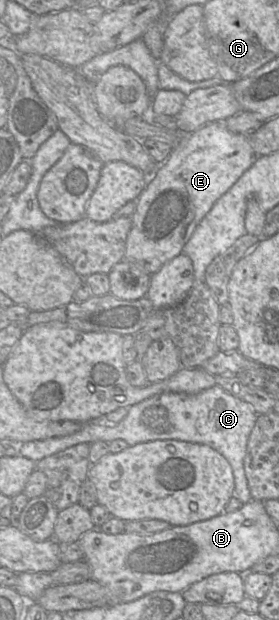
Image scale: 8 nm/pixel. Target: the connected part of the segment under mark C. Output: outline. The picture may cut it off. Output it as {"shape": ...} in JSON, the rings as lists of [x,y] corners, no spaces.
{"shape":[[[218,384],[196,394],[184,392],[164,392],[153,395],[130,407],[123,420],[109,424],[105,419],[90,421],[77,432],[43,440],[35,440],[18,445],[19,454],[38,462],[50,455],[80,443],[92,444],[96,441],[111,442],[122,439],[129,446],[155,440],[180,440],[212,447],[222,454],[233,470],[234,494],[243,504],[252,500],[244,469],[247,444],[258,414],[253,407]]]}

